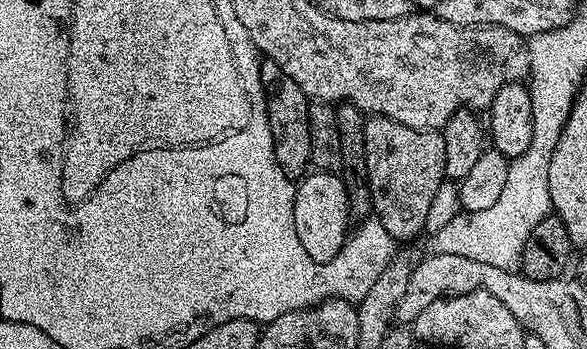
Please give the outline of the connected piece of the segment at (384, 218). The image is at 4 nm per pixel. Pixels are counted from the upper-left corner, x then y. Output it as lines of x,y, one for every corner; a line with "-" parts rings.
371,115
365,120
363,141
367,149
367,177
373,198
373,215
391,233
394,241
413,239
425,231
427,213
431,201
441,183
446,182
444,167
444,137
441,131
420,131
407,125
399,125
382,115

